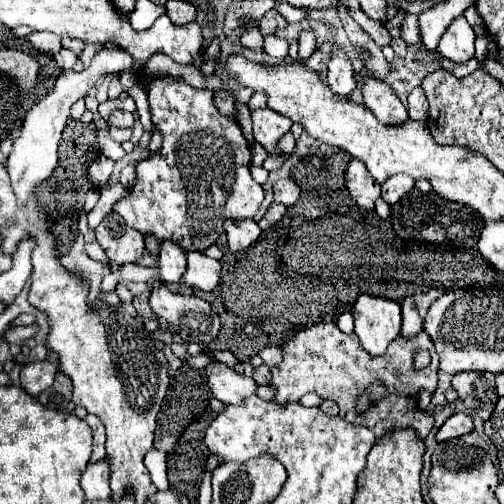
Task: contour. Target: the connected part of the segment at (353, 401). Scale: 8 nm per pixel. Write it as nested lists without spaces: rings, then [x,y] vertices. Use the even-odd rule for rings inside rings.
[[[321,322],[297,332],[281,348],[283,348],[283,362],[273,368],[273,380],[271,380],[271,384],[275,384],[277,388],[275,400],[279,404],[287,404],[289,400],[299,400],[307,392],[317,392],[321,398],[339,404],[343,420],[367,426],[369,430],[373,430],[377,438],[387,436],[397,428],[411,428],[417,432],[421,440],[425,440],[425,436],[433,428],[433,416],[417,410],[419,390],[425,388],[429,392],[435,392],[437,388],[439,358],[435,354],[433,342],[427,332],[421,332],[413,340],[405,340],[403,336],[399,336],[397,340],[393,340],[393,344],[389,344],[385,356],[371,356],[361,348],[355,334],[341,332],[333,322],[331,324]],[[419,348],[431,354],[431,364],[423,370],[413,368],[413,356],[415,350]],[[375,380],[379,380],[387,388],[387,396],[383,396],[379,402],[373,402],[365,412],[359,412],[357,400]]]

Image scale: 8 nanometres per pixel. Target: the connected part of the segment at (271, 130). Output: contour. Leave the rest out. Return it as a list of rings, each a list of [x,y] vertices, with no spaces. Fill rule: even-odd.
[[[271,108],[255,110],[253,114],[253,136],[267,150],[267,154],[283,154],[277,150],[277,140],[289,132],[291,120],[273,112]]]

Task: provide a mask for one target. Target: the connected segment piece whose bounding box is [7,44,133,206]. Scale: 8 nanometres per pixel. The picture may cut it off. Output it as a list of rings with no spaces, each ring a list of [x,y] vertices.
[[[107,44],[99,50],[99,54],[91,62],[91,66],[87,66],[83,72],[73,72],[73,70],[61,72],[55,88],[29,110],[29,114],[25,116],[25,122],[23,122],[21,136],[15,140],[13,150],[7,158],[11,186],[13,186],[17,202],[21,206],[25,206],[29,202],[29,198],[37,192],[37,188],[43,184],[43,180],[53,174],[53,170],[57,166],[57,146],[61,140],[61,132],[67,126],[67,122],[71,120],[71,106],[77,100],[87,96],[87,92],[95,86],[99,76],[131,70],[131,64],[133,64],[133,58],[129,54],[121,52],[119,48],[113,48],[113,44]]]

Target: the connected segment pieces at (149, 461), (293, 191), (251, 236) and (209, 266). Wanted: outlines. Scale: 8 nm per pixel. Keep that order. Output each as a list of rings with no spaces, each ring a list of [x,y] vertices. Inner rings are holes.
[[[153,450],[149,452],[149,456],[145,456],[145,466],[151,474],[153,484],[159,490],[169,490],[169,482],[167,482],[167,454]]]
[[[283,178],[283,180],[275,182],[273,192],[275,192],[275,202],[279,202],[283,206],[293,206],[299,198],[299,186],[291,178]]]
[[[245,220],[245,222],[227,222],[225,232],[229,238],[229,250],[239,252],[249,248],[259,238],[261,228],[253,220]]]
[[[189,252],[187,254],[187,274],[185,274],[185,284],[191,288],[199,288],[199,290],[213,290],[219,282],[221,276],[221,264],[213,258],[207,258],[205,254],[199,252]]]

